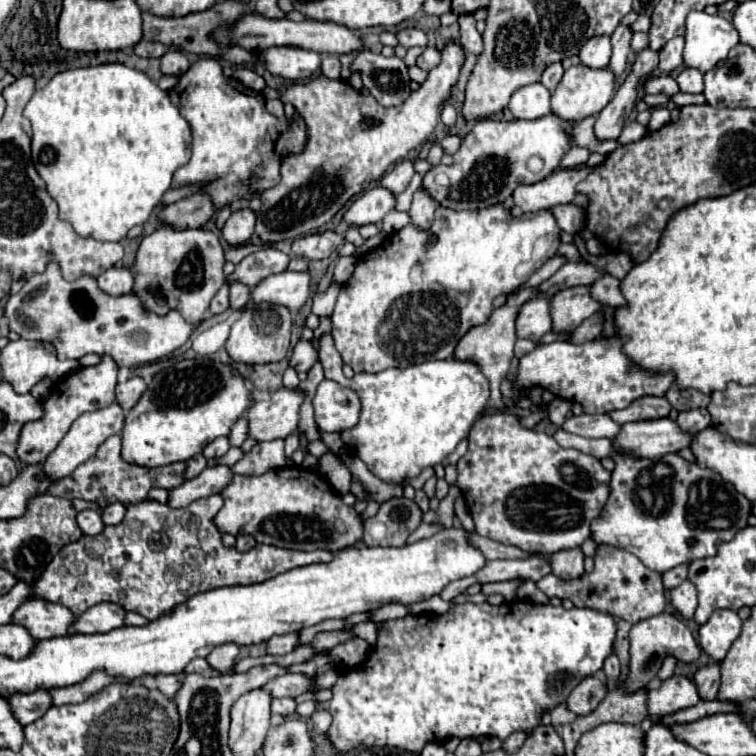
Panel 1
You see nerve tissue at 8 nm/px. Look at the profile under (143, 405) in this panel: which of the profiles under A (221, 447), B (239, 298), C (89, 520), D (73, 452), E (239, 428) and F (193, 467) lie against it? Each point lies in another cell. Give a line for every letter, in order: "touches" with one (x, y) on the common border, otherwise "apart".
A: touches (213, 440)
B: apart
C: apart
D: touches (123, 423)
E: touches (235, 422)
F: touches (193, 456)

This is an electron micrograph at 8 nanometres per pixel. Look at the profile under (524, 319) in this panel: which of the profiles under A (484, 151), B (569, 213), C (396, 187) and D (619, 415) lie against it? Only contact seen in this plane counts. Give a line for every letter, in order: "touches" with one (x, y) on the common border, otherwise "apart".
A: apart
B: apart
C: apart
D: apart

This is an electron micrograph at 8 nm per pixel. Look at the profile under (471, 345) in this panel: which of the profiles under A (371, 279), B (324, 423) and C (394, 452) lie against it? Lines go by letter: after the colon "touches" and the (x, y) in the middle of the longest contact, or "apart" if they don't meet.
A: touches (469, 329)
B: apart
C: touches (480, 371)

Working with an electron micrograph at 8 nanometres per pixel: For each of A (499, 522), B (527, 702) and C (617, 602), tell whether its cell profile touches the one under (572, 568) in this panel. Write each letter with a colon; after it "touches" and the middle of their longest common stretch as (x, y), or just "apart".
A: touches (565, 549)
B: apart
C: touches (566, 580)

